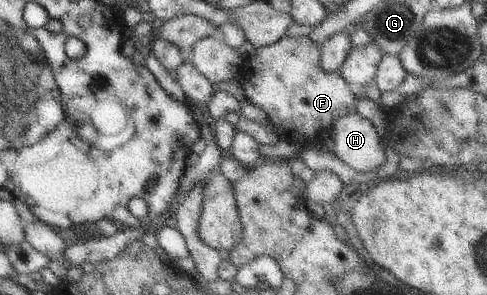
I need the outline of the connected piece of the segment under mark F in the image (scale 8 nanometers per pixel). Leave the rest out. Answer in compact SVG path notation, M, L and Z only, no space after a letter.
M310 36L282 37L278 43L256 48L254 55L242 63L236 78L246 99L266 109L273 127L300 133L318 140L322 131L332 131L335 123L348 114L357 115L355 87L338 71L327 72L320 65L321 47Z

